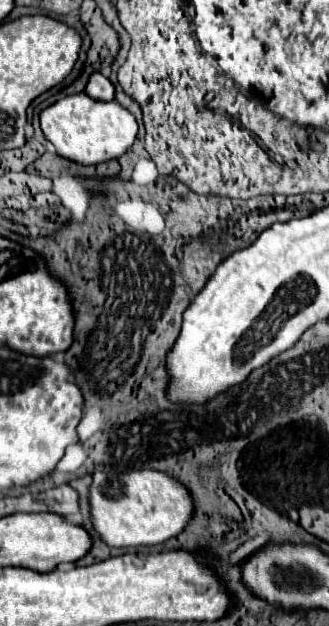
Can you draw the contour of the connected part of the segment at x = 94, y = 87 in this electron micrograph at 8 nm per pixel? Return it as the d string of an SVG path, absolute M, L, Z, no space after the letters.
M101 73L91 75L85 93L95 101L113 101L113 97L115 97L115 89L113 89L111 81Z

